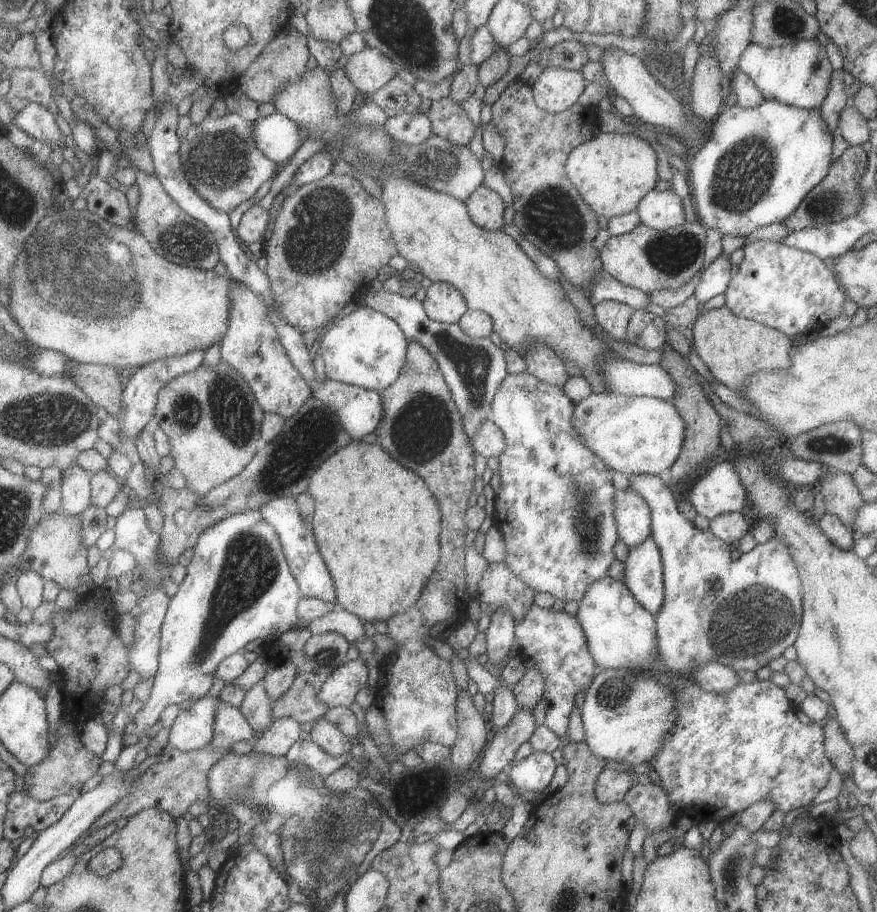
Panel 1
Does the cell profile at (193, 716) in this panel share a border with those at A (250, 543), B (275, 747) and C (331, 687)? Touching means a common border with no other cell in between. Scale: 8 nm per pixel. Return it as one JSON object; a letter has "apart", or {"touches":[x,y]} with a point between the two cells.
{"A":{"touches":[204,694]},"B":"apart","C":"apart"}

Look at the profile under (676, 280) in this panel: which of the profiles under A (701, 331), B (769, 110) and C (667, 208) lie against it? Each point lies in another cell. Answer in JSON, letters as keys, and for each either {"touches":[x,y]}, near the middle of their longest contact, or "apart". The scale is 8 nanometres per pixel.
{"A":"apart","B":{"touches":[701,224]},"C":{"touches":[660,230]}}

